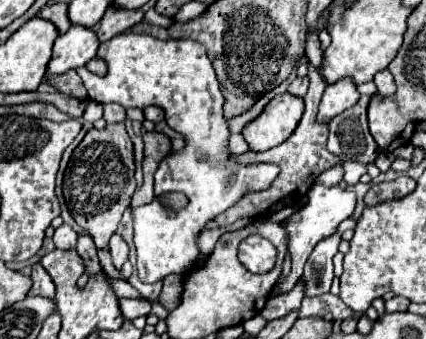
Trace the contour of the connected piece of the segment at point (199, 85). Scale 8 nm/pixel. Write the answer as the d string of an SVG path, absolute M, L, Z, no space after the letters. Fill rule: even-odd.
M122 33L112 37L110 41L102 43L98 49L98 57L102 57L108 65L108 73L104 77L98 77L90 73L86 67L78 69L78 75L88 91L88 99L96 103L120 103L125 109L144 109L146 105L156 105L166 113L166 123L170 129L182 133L186 145L180 151L170 153L158 167L154 175L154 201L140 207L130 207L132 221L134 221L134 247L138 257L138 277L142 283L156 283L164 277L178 273L184 275L190 267L194 267L198 259L198 237L204 231L206 223L212 221L222 211L230 209L244 193L252 191L264 191L272 185L272 181L278 177L280 167L272 163L256 163L256 165L240 165L232 159L232 153L228 151L228 137L230 137L230 125L224 117L224 97L220 93L220 85L214 73L214 67L206 55L206 49L202 43L192 39L166 39L160 41L152 35L136 35L136 33ZM180 191L188 197L188 205L180 211L174 211L166 207L158 197Z

